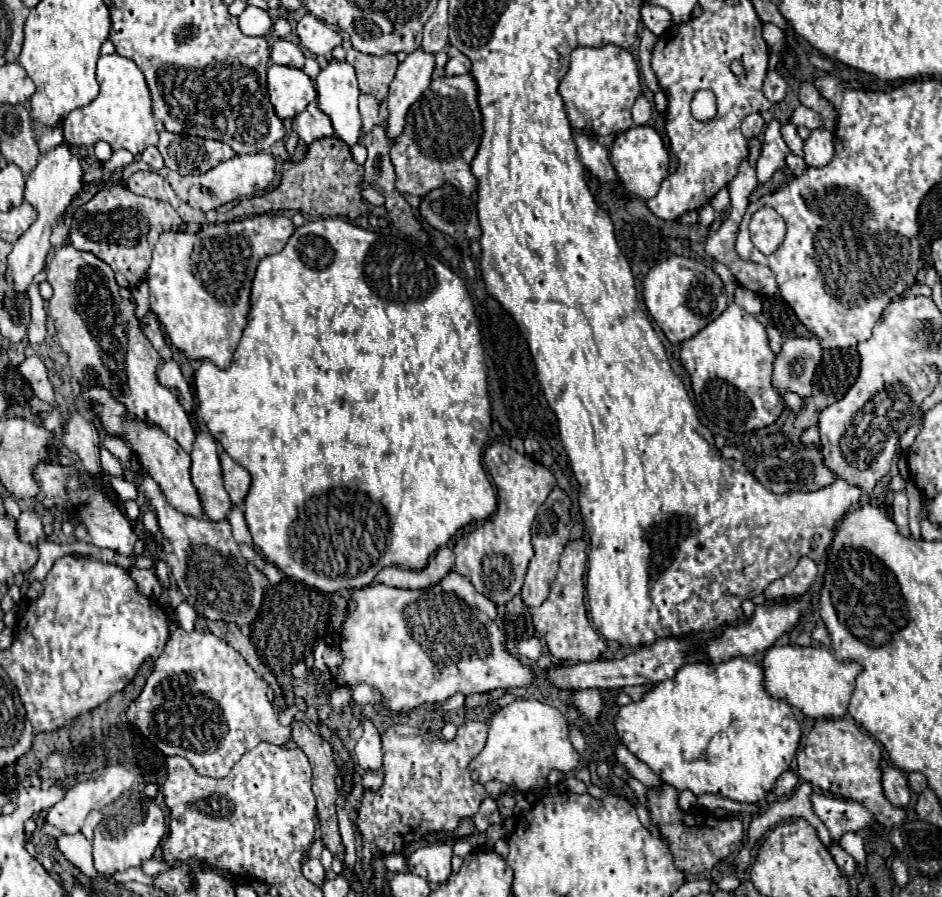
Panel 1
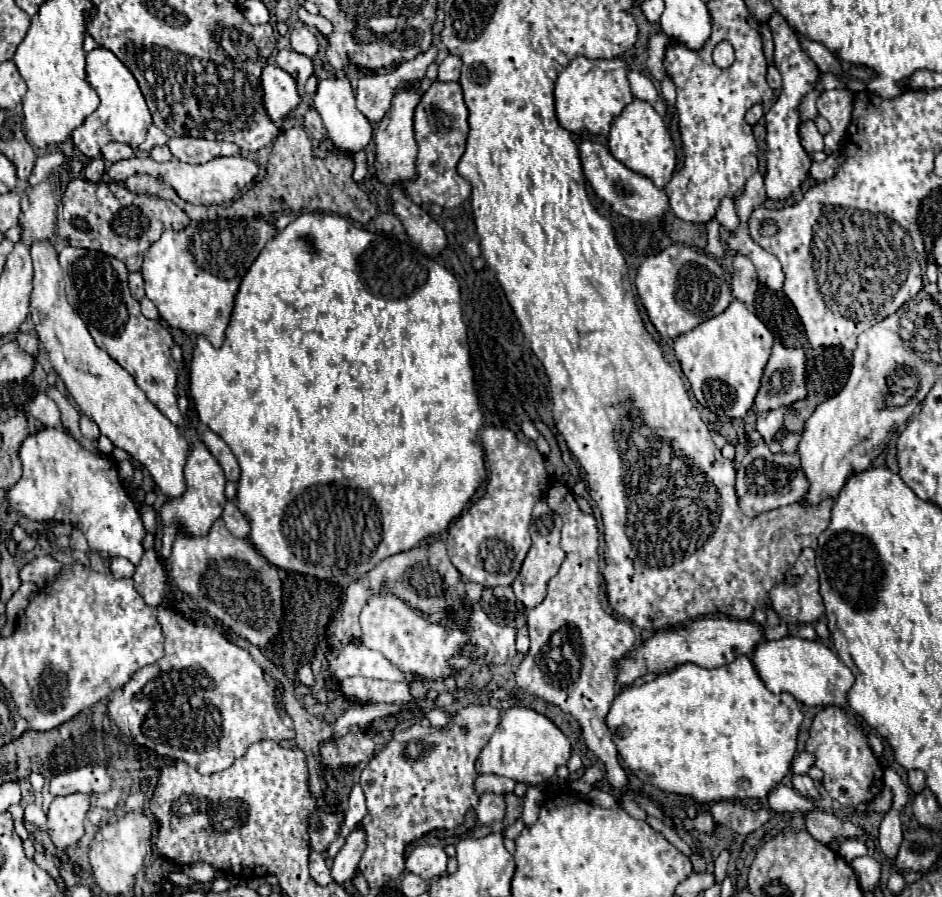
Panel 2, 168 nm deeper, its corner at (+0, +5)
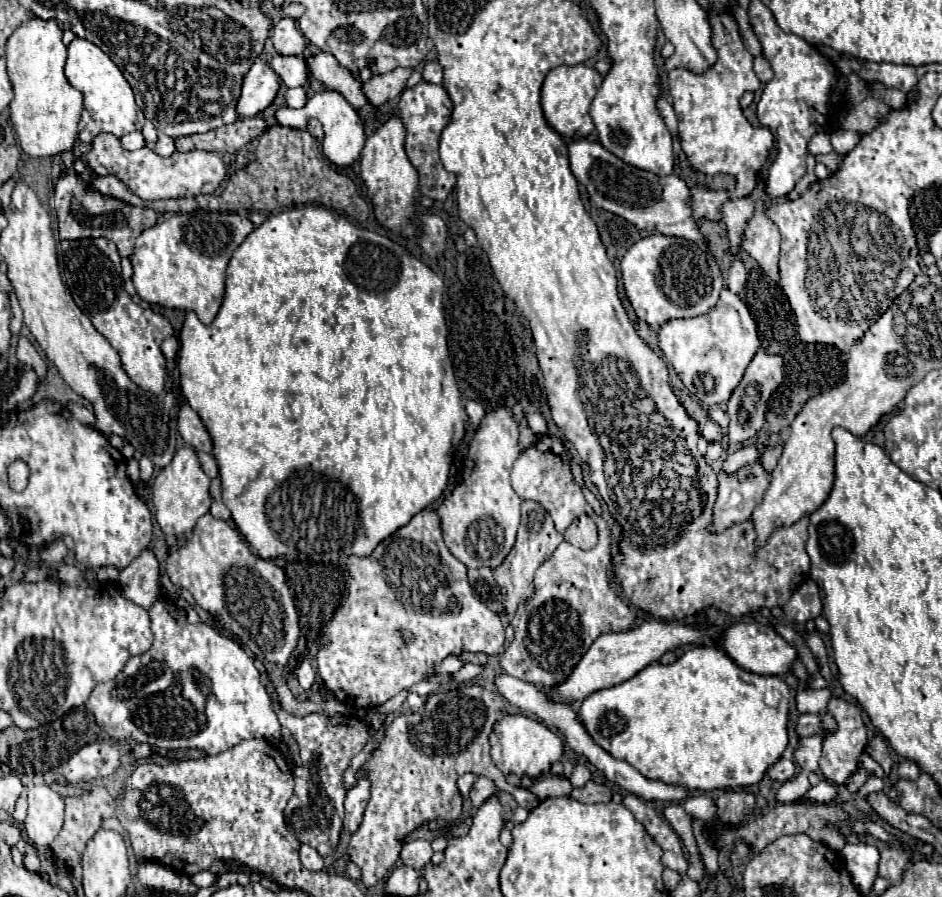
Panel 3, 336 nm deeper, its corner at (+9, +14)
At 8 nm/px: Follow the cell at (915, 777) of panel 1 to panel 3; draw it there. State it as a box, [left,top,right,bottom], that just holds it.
[899,761,919,781]

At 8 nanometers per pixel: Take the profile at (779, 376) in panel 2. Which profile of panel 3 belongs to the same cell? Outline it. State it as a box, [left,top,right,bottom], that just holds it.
[727,351,783,445]

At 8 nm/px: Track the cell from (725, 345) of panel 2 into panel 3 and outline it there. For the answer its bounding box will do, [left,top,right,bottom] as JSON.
[659,287,759,405]

